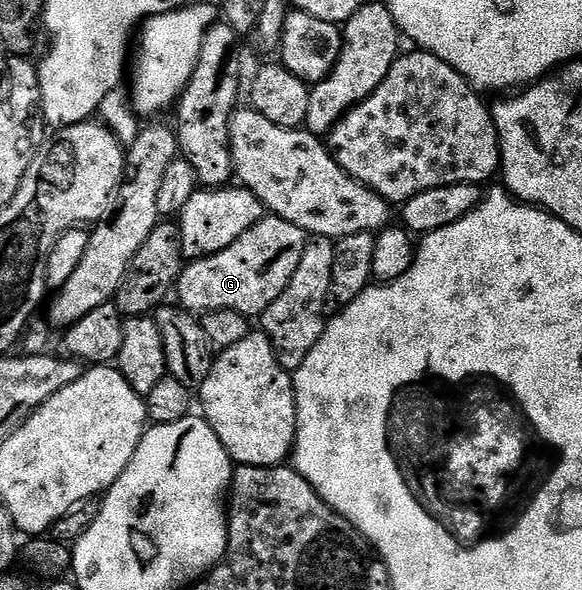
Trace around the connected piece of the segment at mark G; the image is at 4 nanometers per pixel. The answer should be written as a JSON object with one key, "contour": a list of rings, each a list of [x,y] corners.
{"contour":[[[274,215],[264,216],[257,222],[241,239],[237,239],[225,251],[214,253],[208,257],[200,257],[192,260],[179,274],[177,282],[178,304],[189,313],[202,315],[213,311],[237,311],[241,316],[248,319],[262,318],[263,312],[285,291],[289,279],[293,279],[293,271],[297,271],[297,263],[301,263],[301,255],[305,251],[309,235],[301,231],[301,227],[293,227],[285,219]]]}

